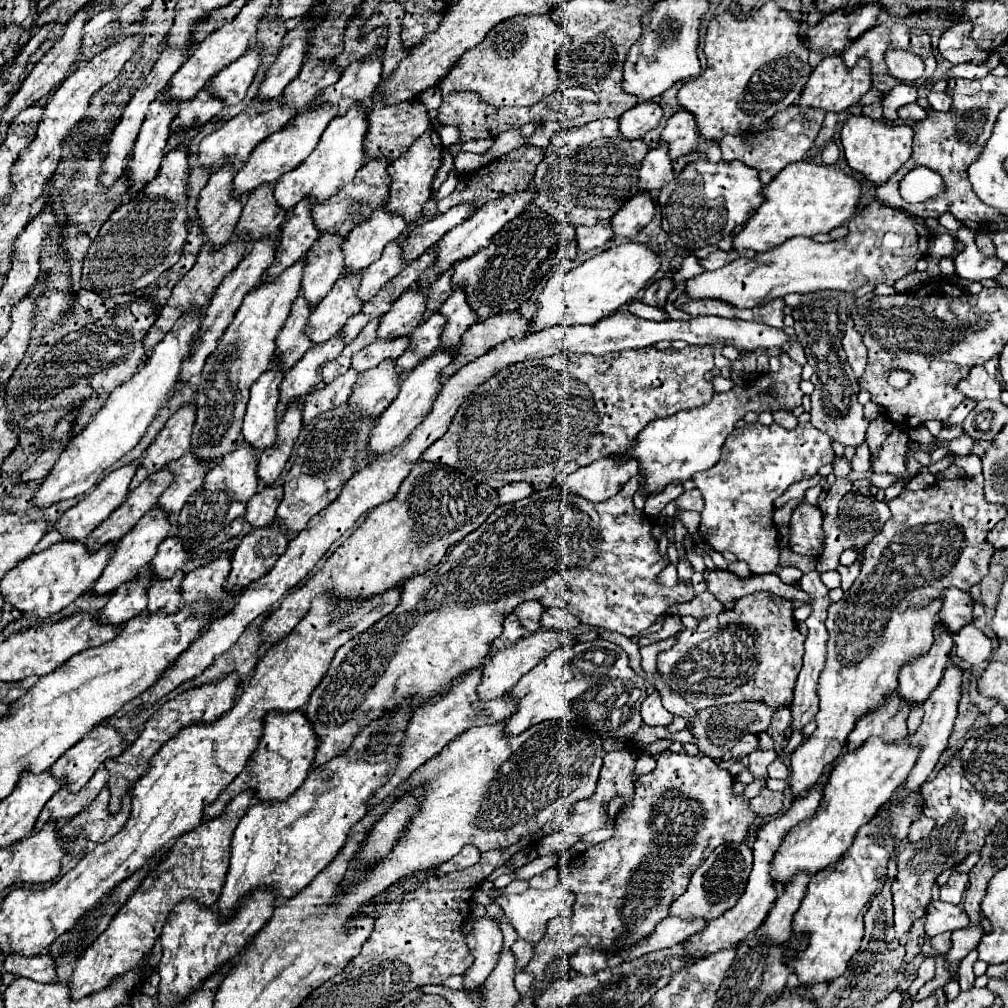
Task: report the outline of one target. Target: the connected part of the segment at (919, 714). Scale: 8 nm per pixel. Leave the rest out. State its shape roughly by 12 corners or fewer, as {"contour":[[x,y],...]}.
{"contour":[[913,706],[907,718],[907,728],[915,734],[921,720],[923,708]]}

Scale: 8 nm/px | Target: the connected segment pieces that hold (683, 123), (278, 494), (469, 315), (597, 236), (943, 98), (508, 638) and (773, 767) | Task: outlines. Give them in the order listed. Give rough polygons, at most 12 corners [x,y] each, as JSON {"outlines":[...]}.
{"outlines":[[[673,114],[661,132],[671,160],[693,152],[699,140],[695,118]],[[267,486],[249,500],[245,520],[253,528],[275,522],[281,486]],[[455,290],[439,314],[447,318],[441,332],[441,350],[455,348],[461,334],[477,322]],[[611,226],[577,228],[579,252],[599,250],[611,238]],[[929,92],[931,108],[947,112],[951,98],[945,92]],[[515,614],[505,616],[503,634],[493,642],[499,650],[509,648],[525,634]],[[783,760],[769,764],[769,778],[787,780],[789,768]]]}

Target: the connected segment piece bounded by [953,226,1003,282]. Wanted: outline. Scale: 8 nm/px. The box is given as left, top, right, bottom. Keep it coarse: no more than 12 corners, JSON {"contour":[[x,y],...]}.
{"contour":[[967,226],[955,232],[965,250],[955,256],[955,274],[981,282],[1001,274],[997,258],[983,256],[975,232]]}

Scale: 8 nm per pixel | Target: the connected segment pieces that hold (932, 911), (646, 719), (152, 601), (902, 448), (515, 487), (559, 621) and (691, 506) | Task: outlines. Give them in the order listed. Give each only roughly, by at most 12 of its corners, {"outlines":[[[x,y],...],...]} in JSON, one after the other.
{"outlines":[[[935,900],[927,906],[927,936],[969,924],[955,904]],[[657,692],[641,702],[641,718],[647,726],[669,726],[669,714]],[[181,570],[155,580],[147,614],[175,614],[181,602]],[[901,428],[871,456],[871,470],[905,474],[909,434]],[[513,482],[499,488],[499,502],[517,502],[533,494],[527,482]],[[547,608],[545,630],[573,632],[581,620],[567,610]],[[697,488],[675,500],[677,512],[701,512],[703,496]]]}

